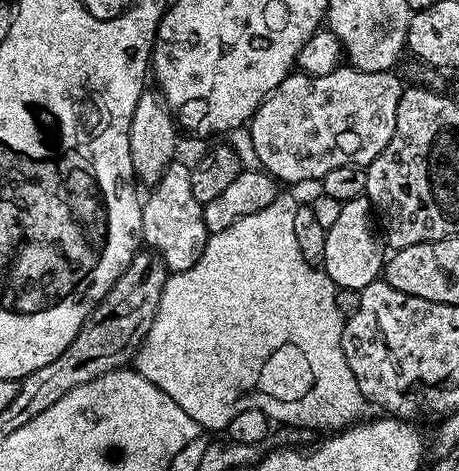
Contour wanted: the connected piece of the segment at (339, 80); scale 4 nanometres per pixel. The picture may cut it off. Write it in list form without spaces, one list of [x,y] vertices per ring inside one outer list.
[[[342,65],[334,73],[326,73],[326,77],[309,77],[308,75],[299,73],[288,75],[271,93],[265,95],[264,100],[260,102],[260,108],[253,113],[250,122],[247,124],[248,132],[250,133],[250,141],[254,143],[254,153],[258,153],[260,167],[281,184],[304,183],[307,179],[316,179],[316,181],[320,181],[323,180],[326,173],[330,173],[330,169],[338,169],[338,165],[357,163],[360,167],[367,168],[368,164],[373,163],[378,157],[378,153],[382,153],[382,149],[386,149],[390,137],[394,137],[401,90],[402,82],[400,83],[400,79],[396,76],[396,73],[392,71],[366,73],[351,65]]]

